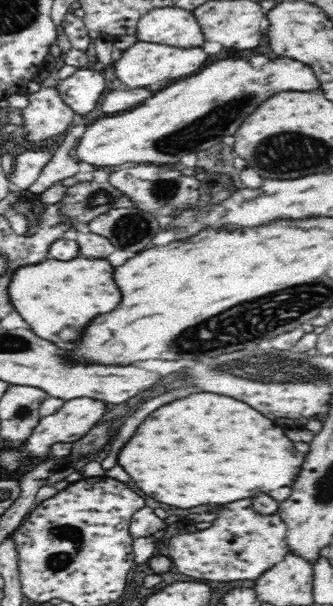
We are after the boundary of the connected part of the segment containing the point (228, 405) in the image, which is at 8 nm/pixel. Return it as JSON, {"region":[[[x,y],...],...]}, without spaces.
{"region":[[[210,392],[190,394],[152,412],[118,454],[118,464],[130,474],[140,490],[158,502],[178,508],[228,504],[282,486],[292,486],[294,478],[302,470],[302,462],[304,454],[294,448],[294,442],[284,436],[282,428],[278,428],[272,420],[252,410],[244,402],[238,402],[236,398]]]}

